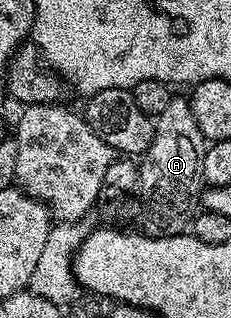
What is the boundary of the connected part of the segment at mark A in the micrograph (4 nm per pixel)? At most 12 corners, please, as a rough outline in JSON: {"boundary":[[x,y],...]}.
{"boundary":[[174,95],[140,157],[150,233],[179,236],[195,215],[207,141]]}

